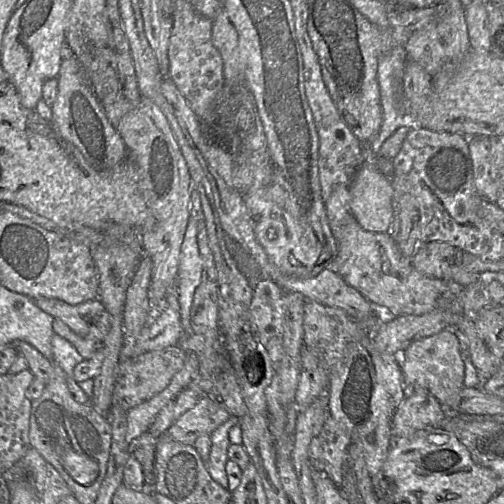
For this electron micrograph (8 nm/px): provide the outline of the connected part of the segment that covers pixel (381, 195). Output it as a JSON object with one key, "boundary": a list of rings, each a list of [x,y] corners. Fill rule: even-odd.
{"boundary":[[[363,163],[350,183],[351,212],[359,225],[370,232],[388,232],[394,217],[394,188],[392,179],[384,175],[376,164]]]}

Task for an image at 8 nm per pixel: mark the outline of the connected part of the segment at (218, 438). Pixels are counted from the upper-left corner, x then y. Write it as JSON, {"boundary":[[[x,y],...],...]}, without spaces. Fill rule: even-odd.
{"boundary":[[[230,417],[224,424],[214,430],[210,435],[211,450],[205,461],[207,470],[211,477],[222,487],[228,488],[228,477],[225,466],[228,462],[228,448],[231,445],[229,430],[238,424],[238,419]]]}

